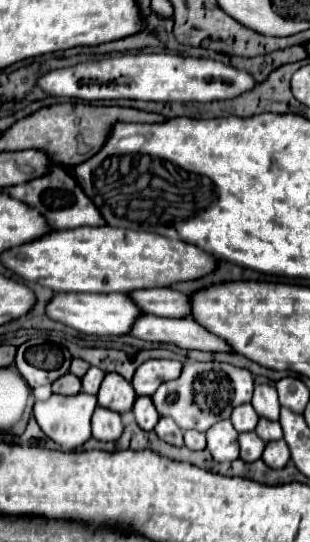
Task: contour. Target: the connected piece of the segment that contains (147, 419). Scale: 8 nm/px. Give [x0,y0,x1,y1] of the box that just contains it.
[134,397,160,431]

